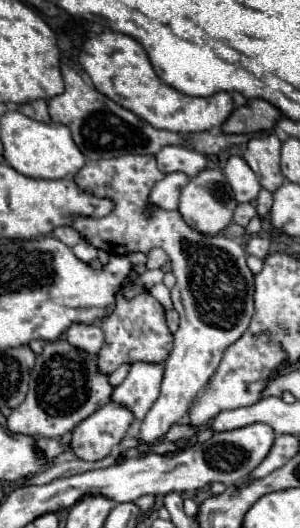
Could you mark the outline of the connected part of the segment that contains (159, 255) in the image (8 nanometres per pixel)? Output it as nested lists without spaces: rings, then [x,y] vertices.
[[[151,249],[149,255],[147,255],[145,267],[147,269],[157,269],[157,267],[163,267],[165,263],[167,263],[167,253],[163,249]]]

